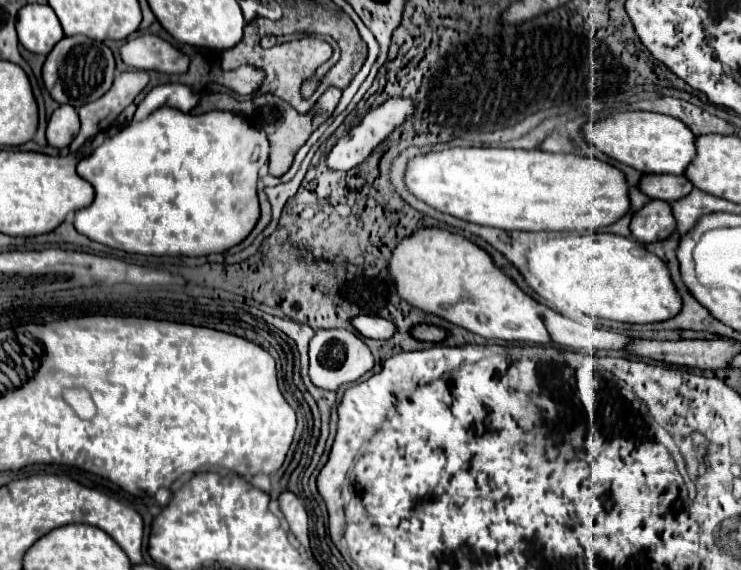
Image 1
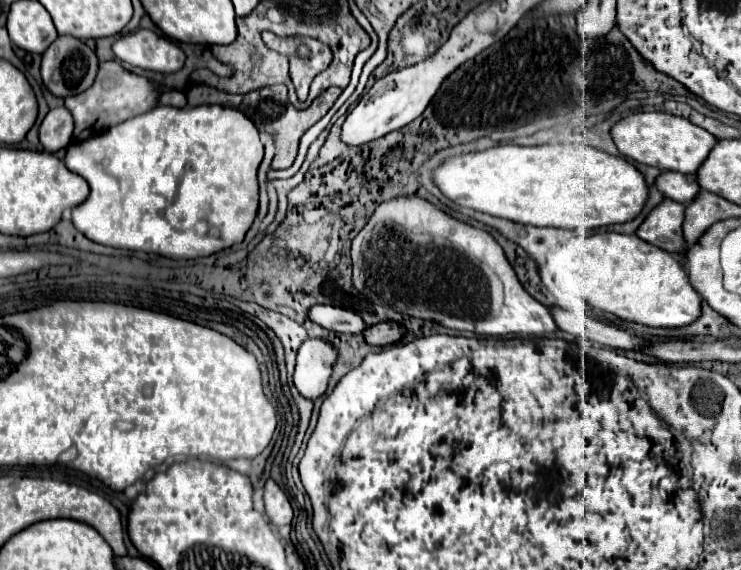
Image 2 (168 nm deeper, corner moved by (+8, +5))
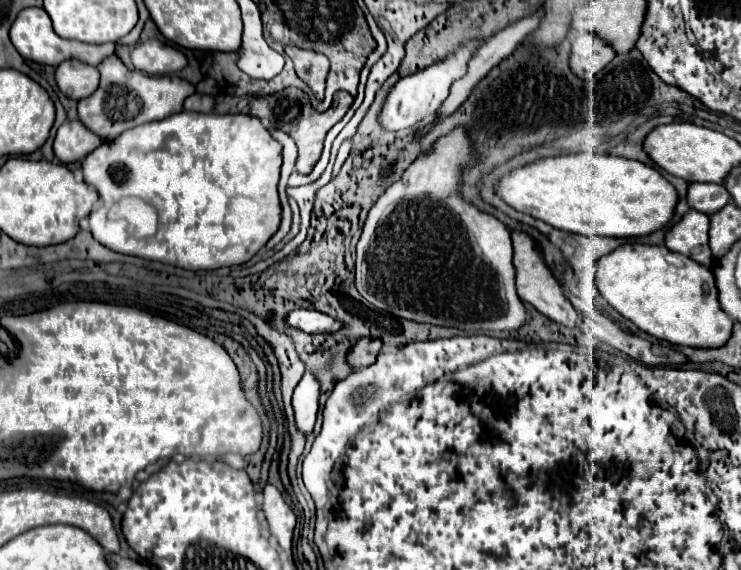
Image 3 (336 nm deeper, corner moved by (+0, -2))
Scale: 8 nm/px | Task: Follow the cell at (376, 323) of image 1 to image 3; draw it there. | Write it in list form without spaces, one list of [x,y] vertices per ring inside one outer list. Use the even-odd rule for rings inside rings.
[[[294,310],[288,314],[288,326],[304,330],[304,332],[314,332],[314,334],[324,334],[324,332],[338,332],[344,324],[324,312],[316,310]]]

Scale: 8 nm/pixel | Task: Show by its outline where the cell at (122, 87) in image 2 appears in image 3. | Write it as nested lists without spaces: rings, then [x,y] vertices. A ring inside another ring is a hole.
[[[116,56],[100,62],[98,70],[102,76],[100,86],[92,96],[78,102],[78,116],[80,122],[104,142],[114,140],[128,128],[182,112],[182,102],[190,94],[194,94],[194,86],[178,76],[148,76],[140,72],[130,72]]]

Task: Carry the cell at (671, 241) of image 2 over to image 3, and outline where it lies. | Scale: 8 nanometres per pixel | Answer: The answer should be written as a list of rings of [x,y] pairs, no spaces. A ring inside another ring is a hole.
[[[688,210],[684,218],[666,232],[664,246],[710,268],[714,260],[708,252],[708,216],[696,210]]]

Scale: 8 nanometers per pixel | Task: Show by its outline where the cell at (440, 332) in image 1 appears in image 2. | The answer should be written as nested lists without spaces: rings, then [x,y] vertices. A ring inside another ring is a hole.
[[[376,323],[376,325],[370,325],[362,331],[364,335],[364,341],[368,341],[368,345],[392,345],[392,343],[398,343],[400,337],[404,335],[404,329],[398,325],[398,323]]]

